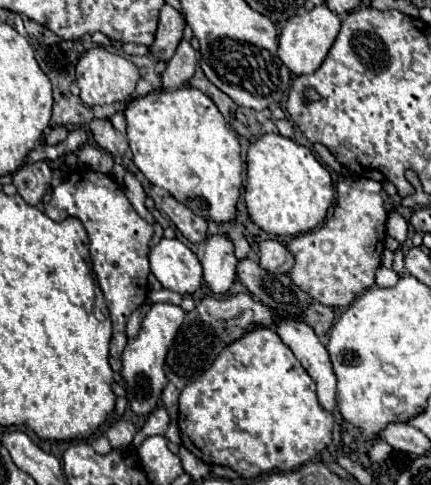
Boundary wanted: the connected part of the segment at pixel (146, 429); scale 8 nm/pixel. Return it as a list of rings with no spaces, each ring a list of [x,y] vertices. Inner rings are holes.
[[[162,406],[154,408],[154,410],[148,414],[146,424],[144,424],[144,426],[138,430],[138,434],[134,436],[134,440],[132,440],[132,444],[130,444],[130,450],[138,450],[138,448],[142,446],[142,442],[144,442],[146,438],[150,438],[150,436],[164,434],[166,428],[168,428],[168,422],[170,422],[168,412],[166,412]]]

